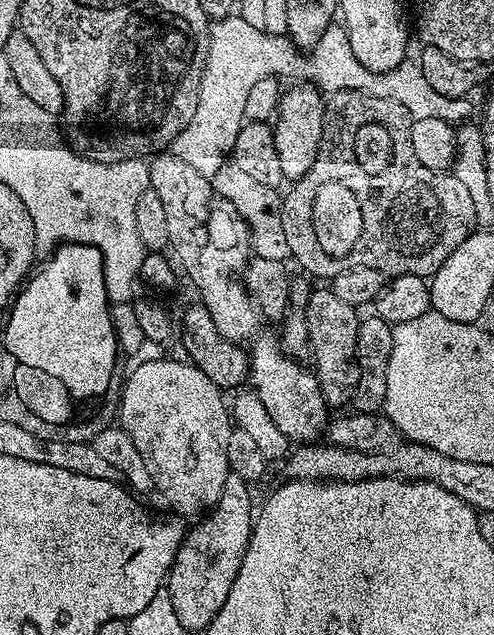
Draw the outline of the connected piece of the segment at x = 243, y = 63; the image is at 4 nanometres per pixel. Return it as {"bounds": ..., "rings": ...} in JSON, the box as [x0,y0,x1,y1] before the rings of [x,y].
{"bounds":[170,16,292,180],"rings":[[[238,16],[217,21],[208,31],[208,55],[198,92],[198,112],[194,112],[194,120],[178,132],[170,153],[210,180],[214,172],[229,161],[234,140],[238,140],[238,132],[246,121],[246,96],[250,96],[250,88],[254,88],[258,80],[281,76],[292,66],[291,38],[272,33],[250,28],[250,24]]]}

